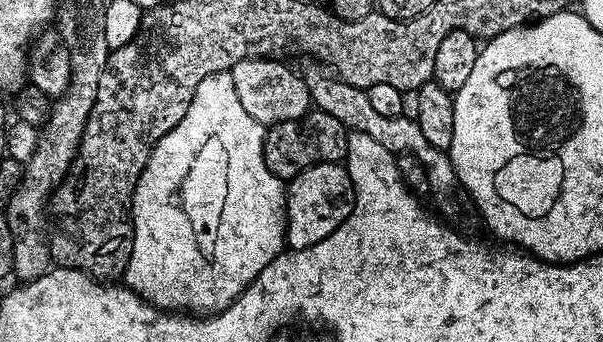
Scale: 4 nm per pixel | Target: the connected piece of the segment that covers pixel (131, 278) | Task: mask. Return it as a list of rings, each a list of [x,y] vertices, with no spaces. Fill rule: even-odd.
[[[231,72],[206,75],[202,83],[198,83],[198,91],[194,91],[194,99],[190,99],[190,107],[186,107],[186,115],[172,128],[161,141],[152,148],[150,159],[138,179],[138,187],[132,200],[132,254],[126,267],[122,281],[127,288],[136,293],[144,301],[149,301],[156,309],[165,311],[183,311],[188,315],[215,315],[230,305],[238,295],[248,290],[248,285],[260,274],[269,263],[285,248],[286,245],[286,185],[283,180],[266,167],[264,158],[265,126],[258,123],[238,99],[238,91],[234,91],[234,79]]]

